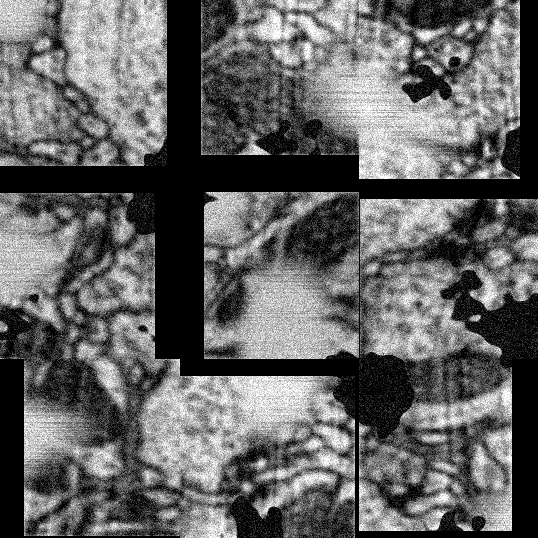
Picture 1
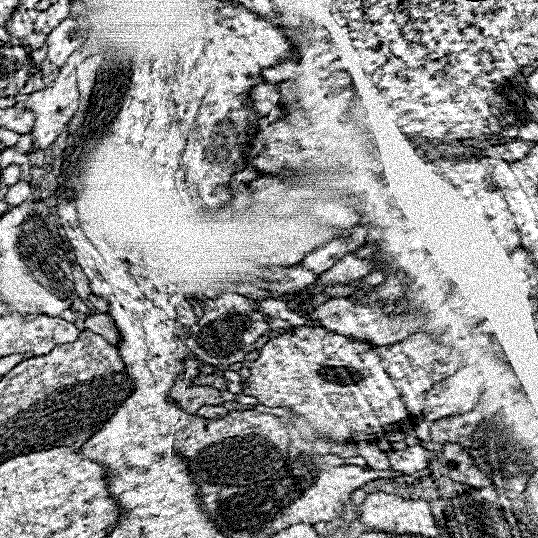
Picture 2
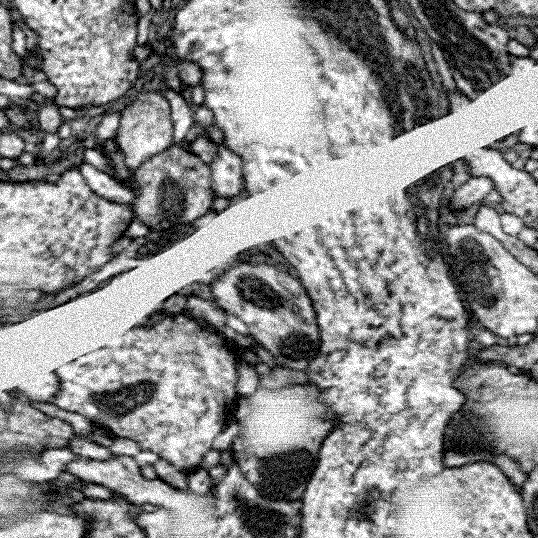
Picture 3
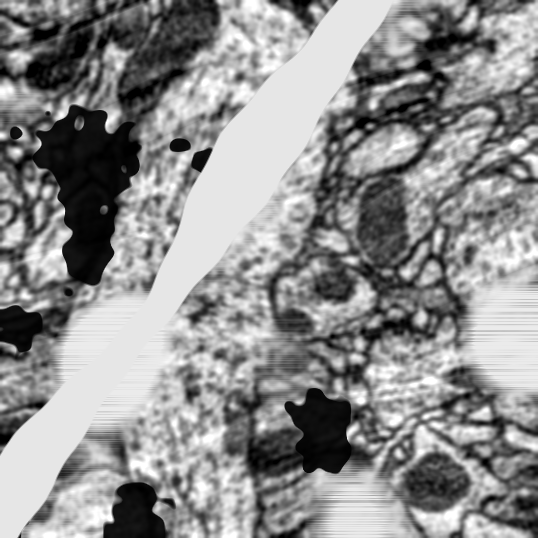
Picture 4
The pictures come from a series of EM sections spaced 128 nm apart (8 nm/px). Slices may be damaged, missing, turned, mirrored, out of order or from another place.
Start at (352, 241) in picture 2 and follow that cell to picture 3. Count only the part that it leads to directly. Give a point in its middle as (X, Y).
(102, 183)

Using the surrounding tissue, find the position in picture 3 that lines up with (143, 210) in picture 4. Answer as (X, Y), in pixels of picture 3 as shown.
(398, 246)

